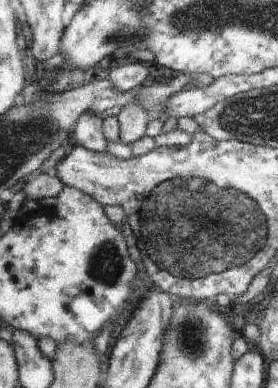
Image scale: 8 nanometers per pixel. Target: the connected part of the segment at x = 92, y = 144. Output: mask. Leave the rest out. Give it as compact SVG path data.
M90 111L82 115L75 127L75 144L84 146L96 153L109 153L110 140L105 132L105 120L99 114Z

